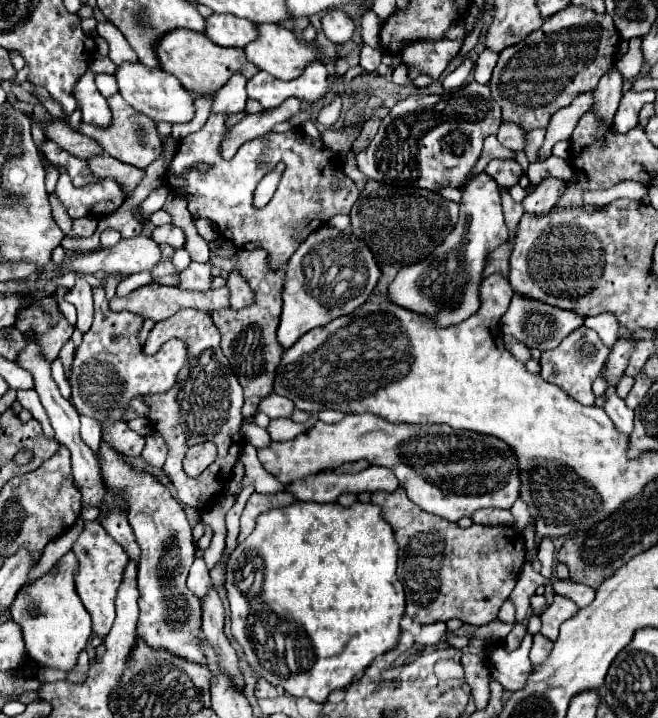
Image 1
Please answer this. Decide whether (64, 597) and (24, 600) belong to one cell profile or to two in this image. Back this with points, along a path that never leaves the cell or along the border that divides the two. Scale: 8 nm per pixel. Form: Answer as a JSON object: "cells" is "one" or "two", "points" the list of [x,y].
{"cells":"one","points":[[55,589]]}

